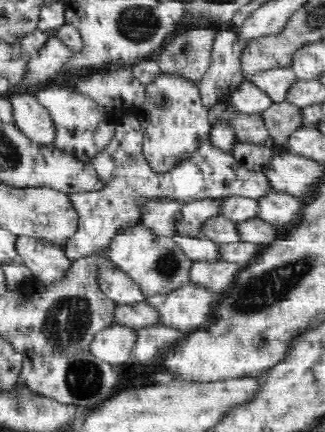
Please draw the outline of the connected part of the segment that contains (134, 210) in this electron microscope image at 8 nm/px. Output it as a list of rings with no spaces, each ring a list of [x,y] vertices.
[[[134,114],[122,116],[109,146],[89,162],[97,172],[97,177],[104,182],[103,186],[96,191],[69,195],[80,219],[77,235],[62,246],[71,261],[93,251],[100,251],[120,233],[143,225],[143,206],[147,202],[205,197],[223,199],[229,196],[259,200],[272,191],[271,181],[264,171],[247,170],[232,155],[213,148],[208,143],[208,138],[189,158],[188,165],[178,165],[166,173],[155,172],[143,157],[143,134]]]

